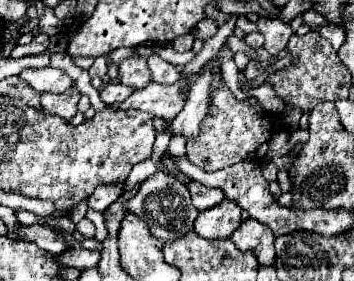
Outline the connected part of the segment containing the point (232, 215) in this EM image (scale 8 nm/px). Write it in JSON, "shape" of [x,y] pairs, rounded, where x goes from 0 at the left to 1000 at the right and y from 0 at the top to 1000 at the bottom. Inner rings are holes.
{"shape":[[[636,705],[624,726],[562,754],[551,826],[573,847],[647,847],[681,790],[681,733],[664,712]]]}

